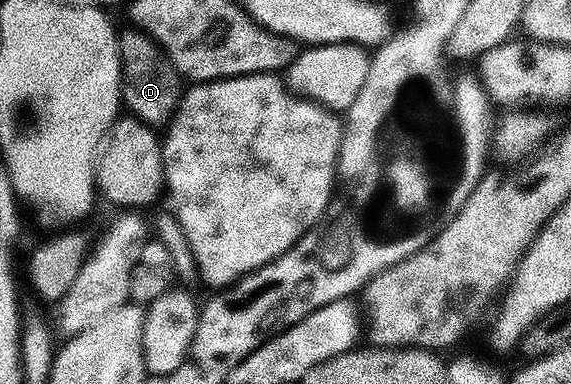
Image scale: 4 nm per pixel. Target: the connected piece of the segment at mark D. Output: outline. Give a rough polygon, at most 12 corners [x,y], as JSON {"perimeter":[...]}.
{"perimeter":[[147,34],[118,35],[120,95],[128,113],[166,127],[179,75]]}

